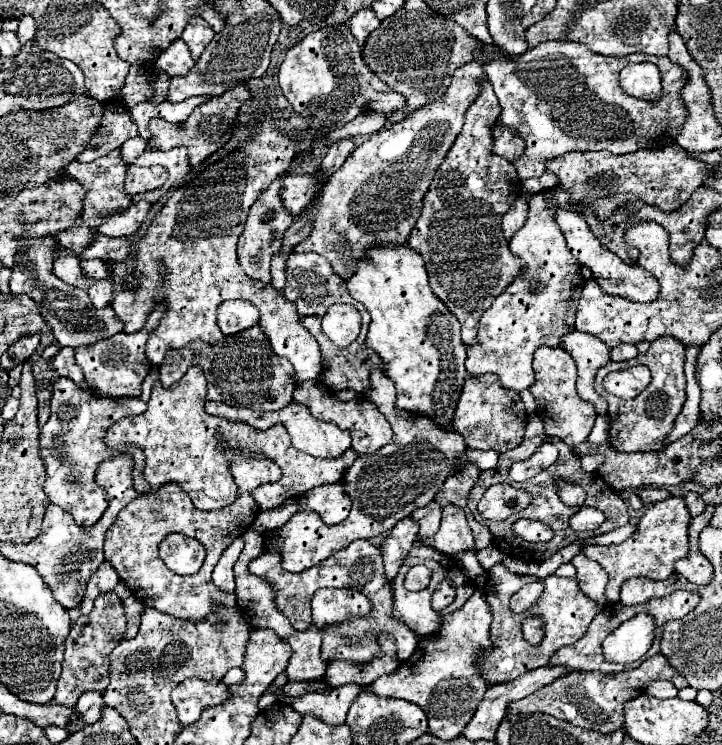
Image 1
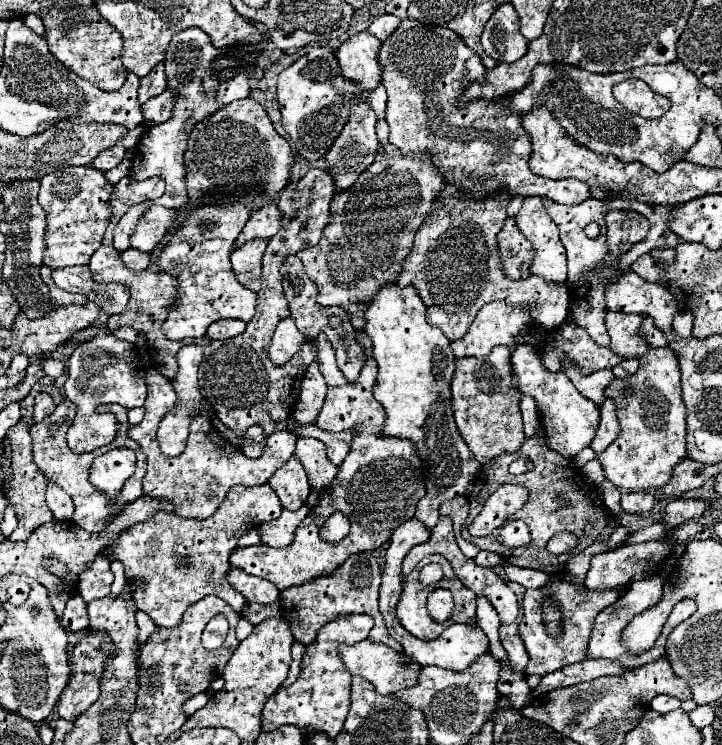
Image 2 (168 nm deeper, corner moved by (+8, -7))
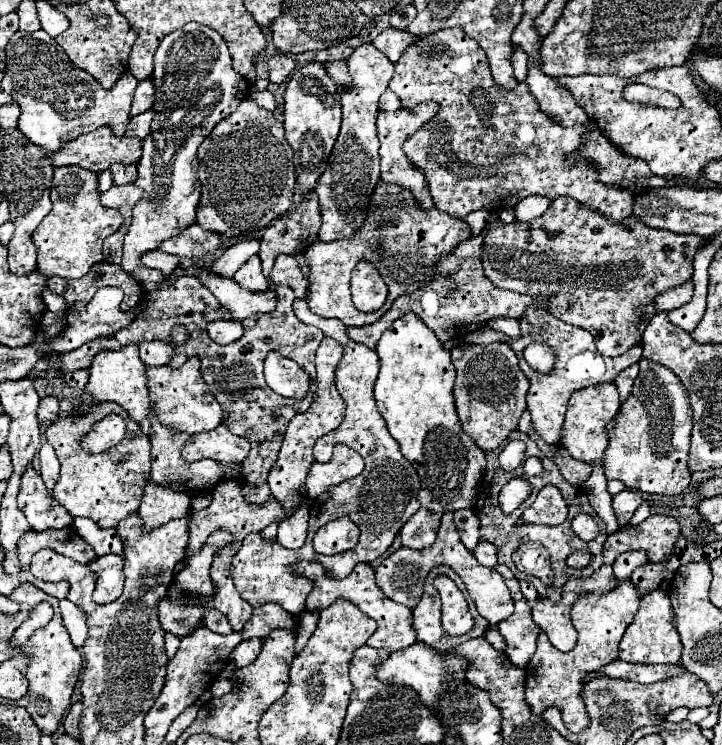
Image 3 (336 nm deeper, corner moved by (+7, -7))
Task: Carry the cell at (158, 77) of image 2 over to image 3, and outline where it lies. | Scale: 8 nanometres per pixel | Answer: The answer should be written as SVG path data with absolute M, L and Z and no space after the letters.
M145 79L139 83L137 91L135 91L135 97L133 97L133 105L131 105L131 111L129 115L135 117L139 113L145 113L153 107L153 93L155 93L155 87L153 87L153 81L151 79Z

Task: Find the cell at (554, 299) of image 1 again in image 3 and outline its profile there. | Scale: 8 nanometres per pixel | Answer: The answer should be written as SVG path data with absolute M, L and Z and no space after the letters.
M525 197L521 203L517 203L517 207L513 207L515 211L515 219L517 221L533 221L535 217L541 217L549 207L549 199L541 199L541 197Z

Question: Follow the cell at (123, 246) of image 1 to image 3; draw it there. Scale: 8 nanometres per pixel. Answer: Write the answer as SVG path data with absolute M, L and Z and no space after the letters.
M157 249L157 251L149 251L149 255L145 255L143 265L151 267L151 269L157 269L165 277L169 277L179 267L179 257L173 257L169 253L163 253L163 251Z

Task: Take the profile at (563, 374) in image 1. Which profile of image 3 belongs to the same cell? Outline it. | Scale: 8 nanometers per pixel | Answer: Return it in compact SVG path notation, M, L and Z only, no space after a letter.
M603 383L601 387L587 387L587 389L575 391L569 399L561 445L579 461L603 465L605 449L609 445L605 425L609 423L609 419L615 417L617 405L619 405L619 393L617 393L617 387L613 383Z

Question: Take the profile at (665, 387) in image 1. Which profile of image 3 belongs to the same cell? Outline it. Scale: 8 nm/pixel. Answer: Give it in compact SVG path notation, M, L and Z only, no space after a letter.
M639 361L639 377L635 379L631 395L619 407L613 429L609 431L609 447L605 451L605 477L619 479L629 489L659 495L679 495L691 483L687 469L687 453L691 439L691 407L685 387L673 371Z

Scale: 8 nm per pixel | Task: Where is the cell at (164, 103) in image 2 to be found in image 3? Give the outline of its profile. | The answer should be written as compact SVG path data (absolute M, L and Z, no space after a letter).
M149 109L149 111L145 111L145 113L137 115L137 117L133 117L133 119L129 121L129 127L127 127L125 135L127 135L127 137L139 137L139 139L143 139L145 135L149 135L153 115L155 115L155 111Z

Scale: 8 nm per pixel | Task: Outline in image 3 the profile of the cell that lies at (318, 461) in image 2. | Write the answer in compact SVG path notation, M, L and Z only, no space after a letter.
M341 445L341 453L333 453L329 463L313 463L307 475L307 493L309 497L317 497L325 493L335 483L343 483L347 479L357 477L363 471L363 459L357 451Z

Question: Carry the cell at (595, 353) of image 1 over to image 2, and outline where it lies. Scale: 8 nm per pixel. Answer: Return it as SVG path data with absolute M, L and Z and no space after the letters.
M562 359L562 367L564 367L564 373L568 375L568 379L572 379L572 383L576 385L576 389L586 399L590 399L592 403L596 403L598 407L604 403L604 399L606 399L604 397L604 387L614 377L610 369L598 369L598 371L592 371L588 375L584 375L580 371L580 367L576 363L572 363L572 359Z

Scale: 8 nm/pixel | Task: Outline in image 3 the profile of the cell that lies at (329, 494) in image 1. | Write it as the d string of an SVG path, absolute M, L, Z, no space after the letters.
M341 517L327 523L313 537L315 551L321 555L337 555L349 551L357 545L357 541L359 541L359 527L349 517Z

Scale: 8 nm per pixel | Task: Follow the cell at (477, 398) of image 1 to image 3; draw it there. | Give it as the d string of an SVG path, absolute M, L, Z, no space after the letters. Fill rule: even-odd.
M489 343L489 345L469 345L469 347L453 347L451 359L457 369L455 379L455 403L457 413L463 423L463 431L473 437L477 447L483 451L497 449L511 431L517 429L519 417L525 411L525 395L529 389L529 381L525 373L519 369L517 355L507 343ZM487 373L513 373L509 379L493 381L487 379Z

